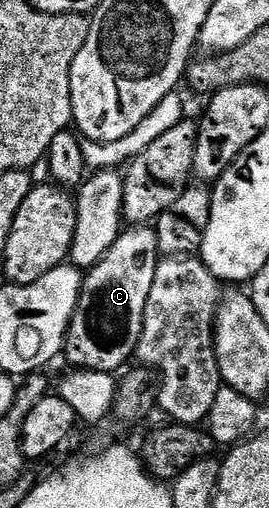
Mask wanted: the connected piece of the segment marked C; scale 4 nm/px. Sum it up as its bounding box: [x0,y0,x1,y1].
[63,227,162,373]

